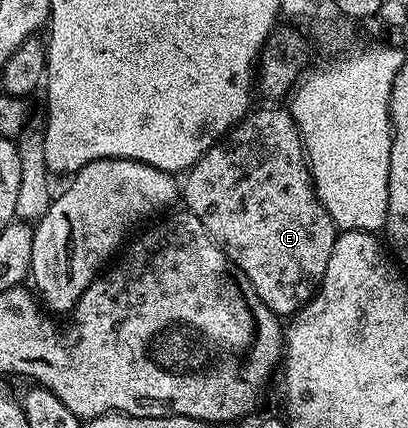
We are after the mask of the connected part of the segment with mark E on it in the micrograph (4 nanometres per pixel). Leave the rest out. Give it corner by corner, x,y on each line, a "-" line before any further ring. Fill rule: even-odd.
285,108
262,109
259,113
257,111
247,113
222,140
216,142
188,170
184,180
180,185
180,197
183,202
186,200
185,208
192,215
196,215
196,219
200,219
200,223
204,223
204,231
208,231
208,235
224,251
224,255
230,260
230,264
234,266
235,270
246,276
252,291
256,291
256,295
262,300
264,307
268,307
272,312
278,314
279,318
286,319
297,313
299,309
302,309
314,298
318,288
322,285
324,271
328,271
328,259
332,259
332,247
340,230
335,225
332,215
328,215
328,211
320,203
318,193
314,189
314,178
310,175
310,166
306,160
306,150
302,147
302,136
298,134
298,127
294,123
294,118

